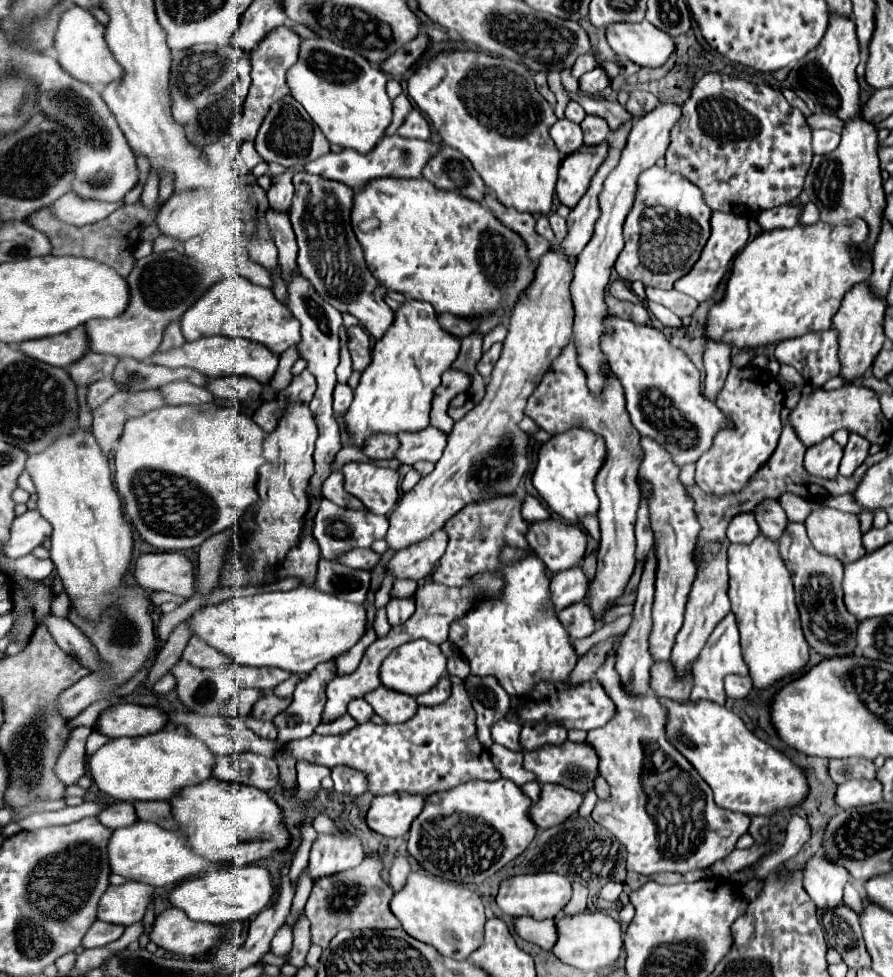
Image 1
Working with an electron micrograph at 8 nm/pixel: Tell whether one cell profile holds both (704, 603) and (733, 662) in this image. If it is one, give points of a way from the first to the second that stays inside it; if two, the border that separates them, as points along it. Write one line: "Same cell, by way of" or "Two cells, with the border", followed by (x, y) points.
Two cells, with the border (691, 676), (693, 665), (697, 663), (702, 648), (705, 648), (715, 625), (731, 611)

